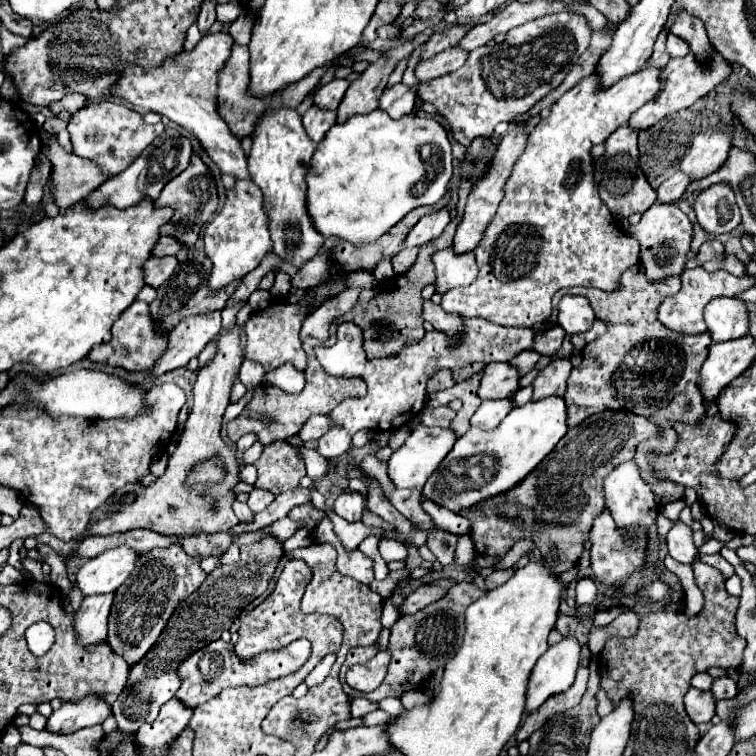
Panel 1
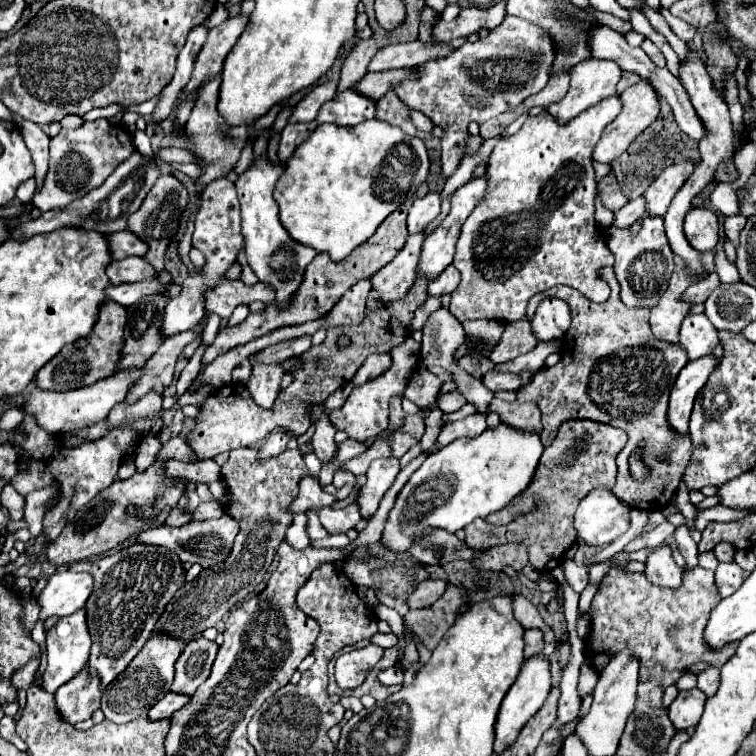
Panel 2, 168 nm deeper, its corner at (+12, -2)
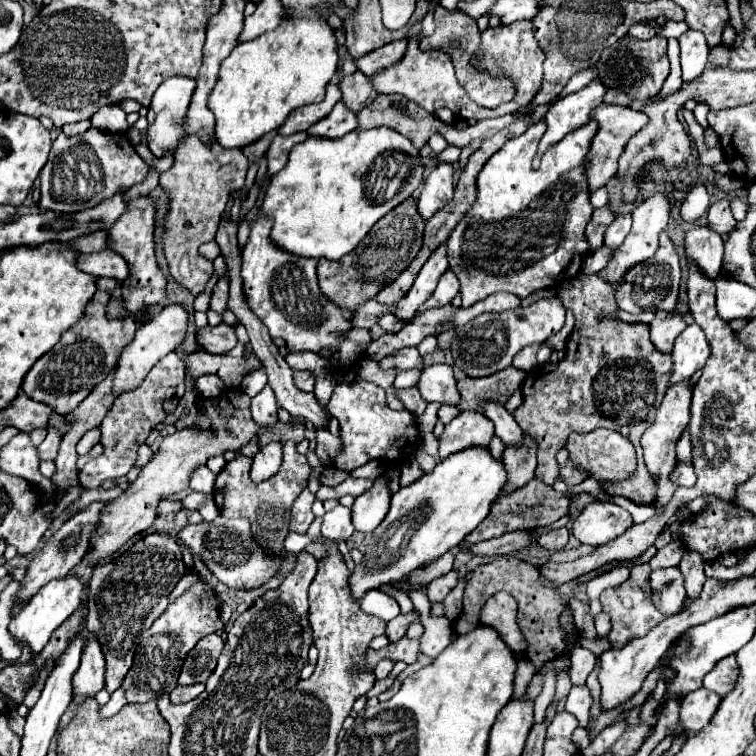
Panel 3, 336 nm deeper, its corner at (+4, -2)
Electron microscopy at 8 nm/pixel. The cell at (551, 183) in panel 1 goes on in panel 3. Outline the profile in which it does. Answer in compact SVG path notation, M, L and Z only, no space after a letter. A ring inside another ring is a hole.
M544 120L532 124L522 136L508 140L480 170L476 178L476 200L466 210L462 220L456 224L446 242L450 270L460 280L462 306L468 308L478 300L494 292L512 292L520 298L530 296L540 288L550 288L562 280L574 278L582 260L588 256L588 242L584 240L584 228L592 216L590 192L584 182L584 156L588 154L588 144L596 134L596 122L588 122L578 130L570 132L564 140L554 144L544 156L540 166L532 168L532 158L536 154L536 144L544 134Z

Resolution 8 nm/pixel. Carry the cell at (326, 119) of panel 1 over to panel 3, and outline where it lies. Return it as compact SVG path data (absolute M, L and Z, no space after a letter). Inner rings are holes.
M298 132L298 134L290 134L290 136L274 136L274 140L270 142L268 150L266 150L266 158L268 158L268 174L274 176L276 172L280 172L280 168L284 168L284 164L288 162L288 152L292 150L294 144L300 144L306 140L306 132Z

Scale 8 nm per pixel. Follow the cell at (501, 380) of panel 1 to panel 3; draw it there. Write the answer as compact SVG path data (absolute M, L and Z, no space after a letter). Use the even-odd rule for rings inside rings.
M448 364L424 366L416 388L420 390L420 396L422 396L426 402L456 404L456 400L458 400L456 380L454 380L452 368L450 368Z

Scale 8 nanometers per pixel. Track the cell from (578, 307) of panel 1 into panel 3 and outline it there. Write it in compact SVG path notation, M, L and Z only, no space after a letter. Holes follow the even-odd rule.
M558 296L538 300L526 308L518 306L514 310L484 312L474 320L454 328L454 338L450 344L454 364L470 378L482 378L500 372L512 364L516 352L530 344L542 344L554 336L564 326L564 312L564 304Z

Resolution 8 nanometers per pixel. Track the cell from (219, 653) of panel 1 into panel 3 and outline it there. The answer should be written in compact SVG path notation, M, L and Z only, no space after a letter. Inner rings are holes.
M218 634L204 636L186 656L182 664L182 672L178 676L178 684L188 686L194 682L206 682L206 678L216 668L216 660L222 652L222 638Z

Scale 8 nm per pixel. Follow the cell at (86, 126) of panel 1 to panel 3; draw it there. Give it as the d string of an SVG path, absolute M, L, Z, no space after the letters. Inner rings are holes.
M90 128L84 136L72 138L60 132L54 140L46 166L40 172L40 208L76 214L98 206L100 202L112 198L118 190L128 190L140 184L148 174L148 164L136 154L136 150L120 150L112 134Z

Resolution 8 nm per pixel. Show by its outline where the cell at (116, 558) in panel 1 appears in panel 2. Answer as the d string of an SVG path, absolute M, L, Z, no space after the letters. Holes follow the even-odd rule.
M60 570L52 574L38 598L40 618L46 620L50 616L70 616L86 606L92 590L94 576L88 572Z

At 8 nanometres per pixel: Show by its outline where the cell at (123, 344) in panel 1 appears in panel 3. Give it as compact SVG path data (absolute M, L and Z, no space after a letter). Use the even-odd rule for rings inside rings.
M98 290L94 298L84 308L84 316L70 326L60 342L40 356L34 366L26 372L22 380L22 390L36 402L48 404L56 414L66 416L74 412L74 408L100 384L100 380L116 366L116 356L120 356L124 344L132 340L136 332L136 322L132 318L106 318L106 306L110 300L110 292Z

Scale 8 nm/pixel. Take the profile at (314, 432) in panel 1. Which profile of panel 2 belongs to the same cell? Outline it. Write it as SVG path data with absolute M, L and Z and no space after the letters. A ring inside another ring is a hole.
M272 432L258 448L260 458L272 458L276 454L282 454L288 448L288 440L294 438L294 434L288 432Z

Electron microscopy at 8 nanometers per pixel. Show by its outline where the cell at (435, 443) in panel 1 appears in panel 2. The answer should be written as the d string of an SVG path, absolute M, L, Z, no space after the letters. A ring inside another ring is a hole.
M380 458L380 460L374 460L366 472L366 484L360 488L360 514L362 518L370 518L384 492L392 486L394 478L398 476L400 472L400 460L398 458Z

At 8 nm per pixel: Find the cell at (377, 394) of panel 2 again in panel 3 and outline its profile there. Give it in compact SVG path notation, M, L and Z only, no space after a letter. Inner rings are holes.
M366 380L336 384L328 410L340 422L342 452L334 460L338 470L350 472L370 460L402 462L402 458L406 458L404 450L418 442L418 426L414 416L408 410L390 410L386 404L386 394L378 384Z

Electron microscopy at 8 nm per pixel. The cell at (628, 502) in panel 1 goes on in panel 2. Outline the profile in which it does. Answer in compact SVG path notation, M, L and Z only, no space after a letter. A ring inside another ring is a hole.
M600 486L594 488L580 504L574 514L578 538L590 546L604 546L620 538L630 528L630 512L624 500L612 490Z

